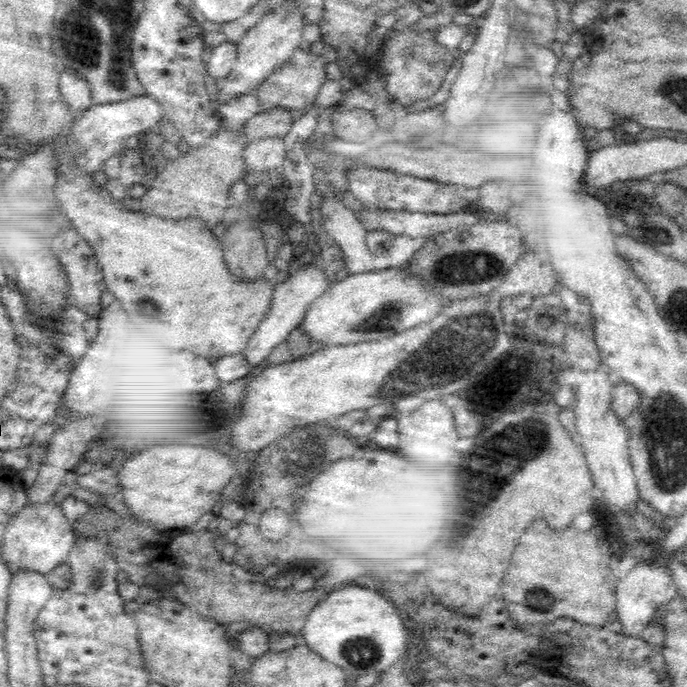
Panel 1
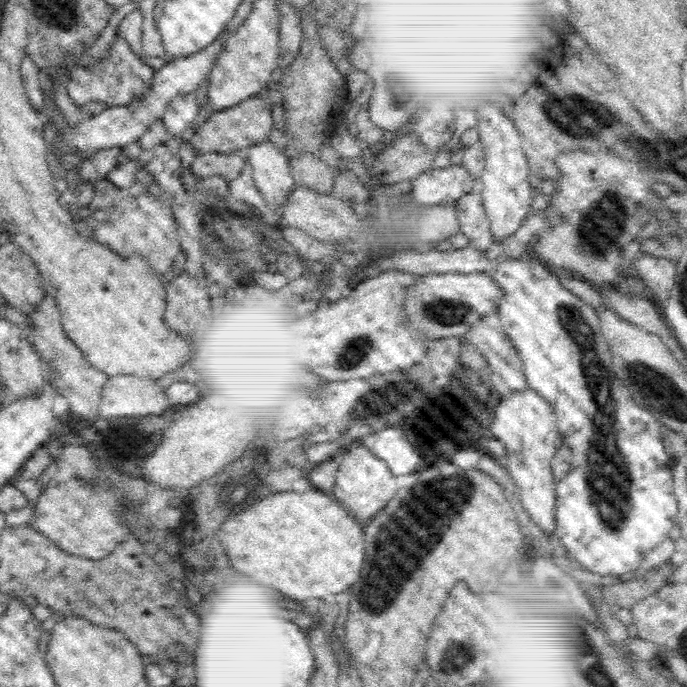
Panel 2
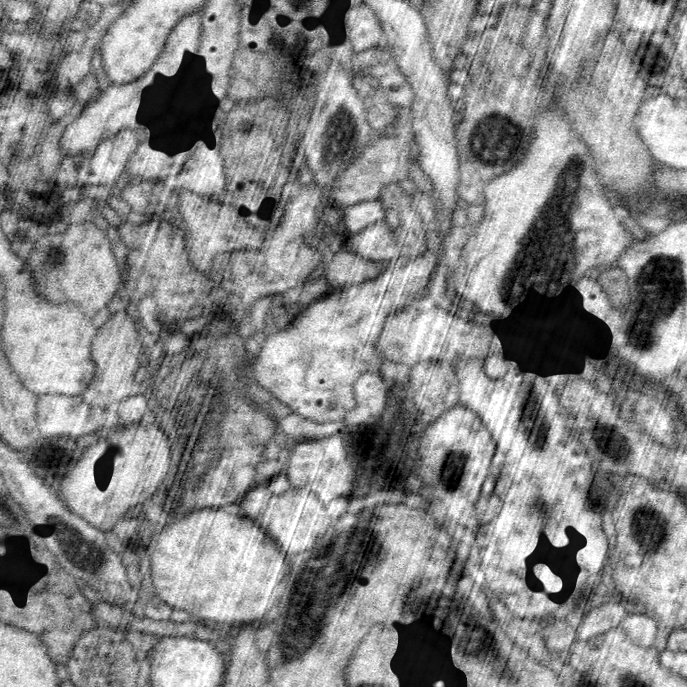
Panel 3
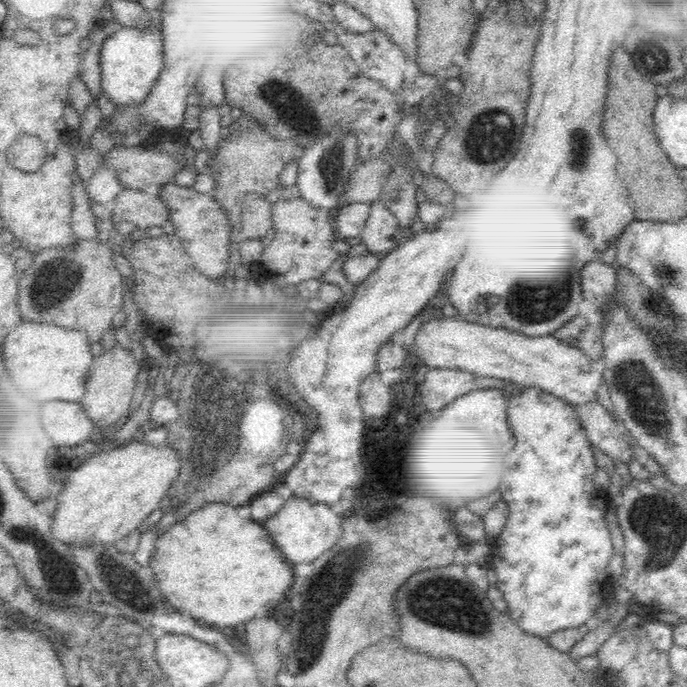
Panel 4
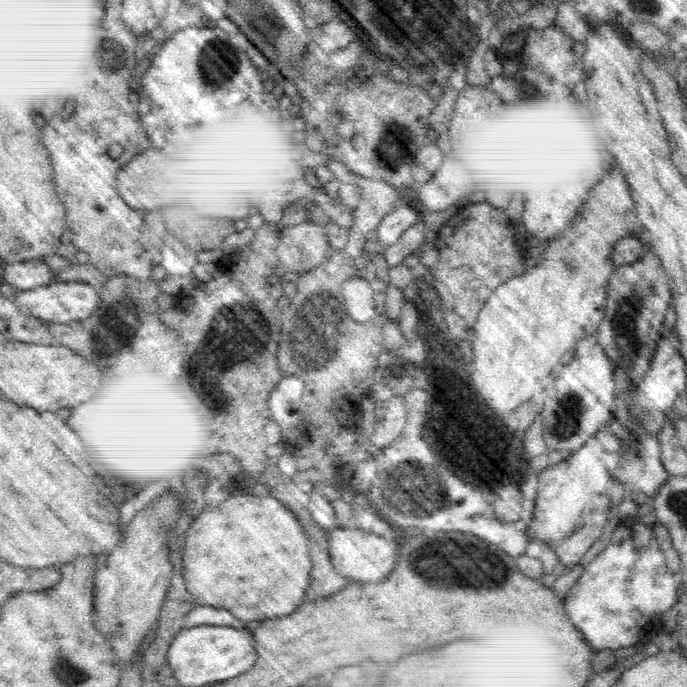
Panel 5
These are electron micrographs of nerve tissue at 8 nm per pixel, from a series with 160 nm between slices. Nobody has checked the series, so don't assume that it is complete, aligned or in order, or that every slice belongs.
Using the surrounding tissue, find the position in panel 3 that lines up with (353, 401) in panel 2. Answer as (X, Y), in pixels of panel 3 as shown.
(289, 424)

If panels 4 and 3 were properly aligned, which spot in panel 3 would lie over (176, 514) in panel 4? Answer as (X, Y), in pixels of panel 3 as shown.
(163, 512)

